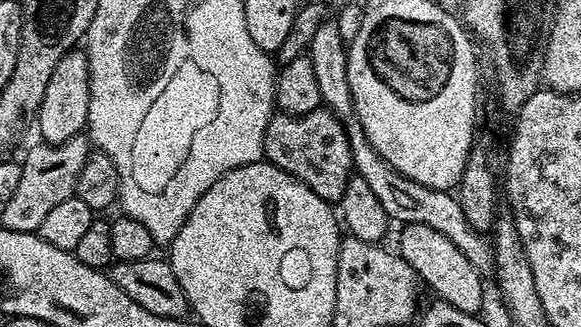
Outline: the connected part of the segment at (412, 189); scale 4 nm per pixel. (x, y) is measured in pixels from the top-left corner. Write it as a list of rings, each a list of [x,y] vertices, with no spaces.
[[[328,19],[316,31],[308,50],[308,56],[312,67],[316,70],[316,80],[320,86],[322,105],[330,108],[340,120],[346,121],[344,128],[348,135],[348,143],[352,147],[352,159],[354,160],[354,173],[360,179],[365,179],[368,187],[380,199],[380,207],[384,207],[387,218],[397,223],[428,223],[428,227],[435,228],[442,235],[448,235],[460,251],[464,251],[464,259],[472,263],[479,273],[486,275],[491,272],[494,264],[494,250],[485,232],[474,229],[464,219],[464,211],[460,207],[457,196],[445,189],[429,189],[424,187],[421,181],[413,181],[400,171],[391,167],[381,155],[368,143],[366,133],[360,127],[357,117],[354,116],[354,100],[348,83],[348,63],[351,54],[348,52],[348,42],[340,35],[340,27],[337,20]]]

